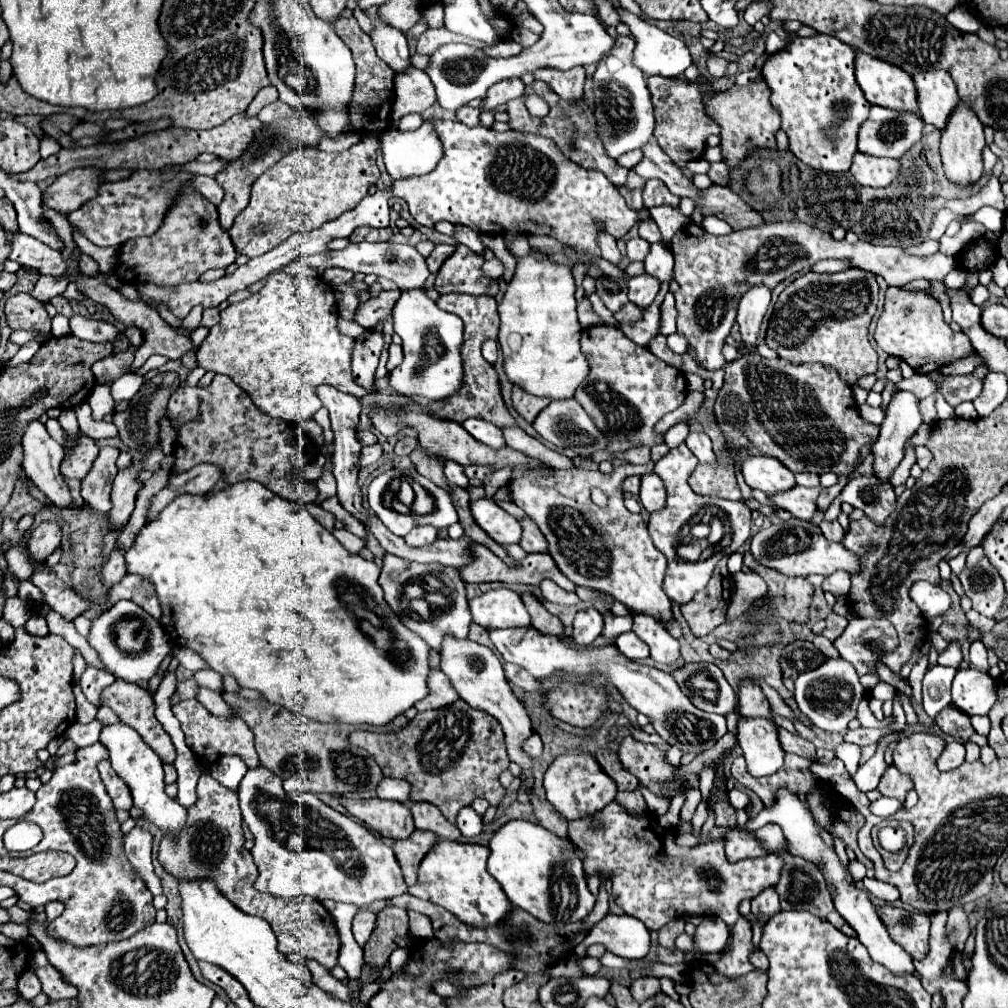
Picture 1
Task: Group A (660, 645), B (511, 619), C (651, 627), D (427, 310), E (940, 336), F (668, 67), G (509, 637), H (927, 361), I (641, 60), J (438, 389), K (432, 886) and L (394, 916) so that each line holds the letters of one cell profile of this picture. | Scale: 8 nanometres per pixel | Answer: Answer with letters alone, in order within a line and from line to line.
A C
B
D J
E H
F I
G
K
L

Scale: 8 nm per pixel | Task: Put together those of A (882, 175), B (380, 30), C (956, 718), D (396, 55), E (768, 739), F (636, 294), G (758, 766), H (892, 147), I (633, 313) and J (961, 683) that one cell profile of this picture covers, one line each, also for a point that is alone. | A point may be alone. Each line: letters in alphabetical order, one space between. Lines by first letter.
A
B D
C
E G
F
H
I
J

